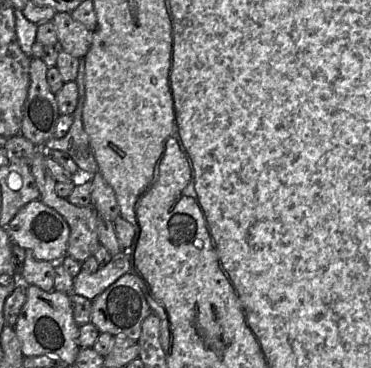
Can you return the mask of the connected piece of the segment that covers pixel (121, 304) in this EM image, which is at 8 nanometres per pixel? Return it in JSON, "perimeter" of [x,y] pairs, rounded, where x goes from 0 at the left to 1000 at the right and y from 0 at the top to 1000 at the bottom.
{"perimeter":[[[361,742],[329,747],[245,818],[243,872],[270,905],[296,905],[305,913],[337,910],[364,927],[375,924],[385,872],[410,848],[385,793],[383,769]]]}

